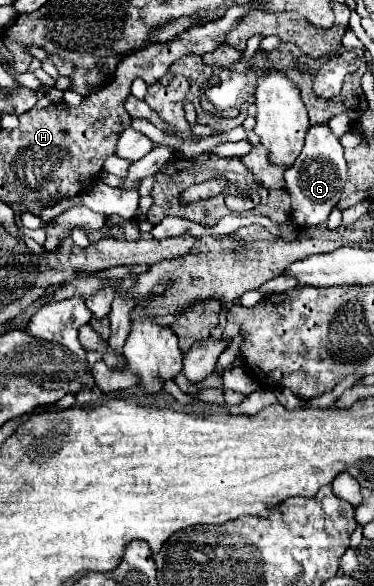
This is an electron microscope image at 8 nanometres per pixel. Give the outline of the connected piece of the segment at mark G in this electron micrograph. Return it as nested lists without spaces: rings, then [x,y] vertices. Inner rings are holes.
[[[316,123],[306,133],[305,144],[298,159],[284,173],[286,189],[292,197],[292,219],[298,225],[320,225],[326,223],[330,211],[338,205],[342,189],[348,181],[348,163],[344,159],[344,148],[338,137],[330,131],[328,123]]]

